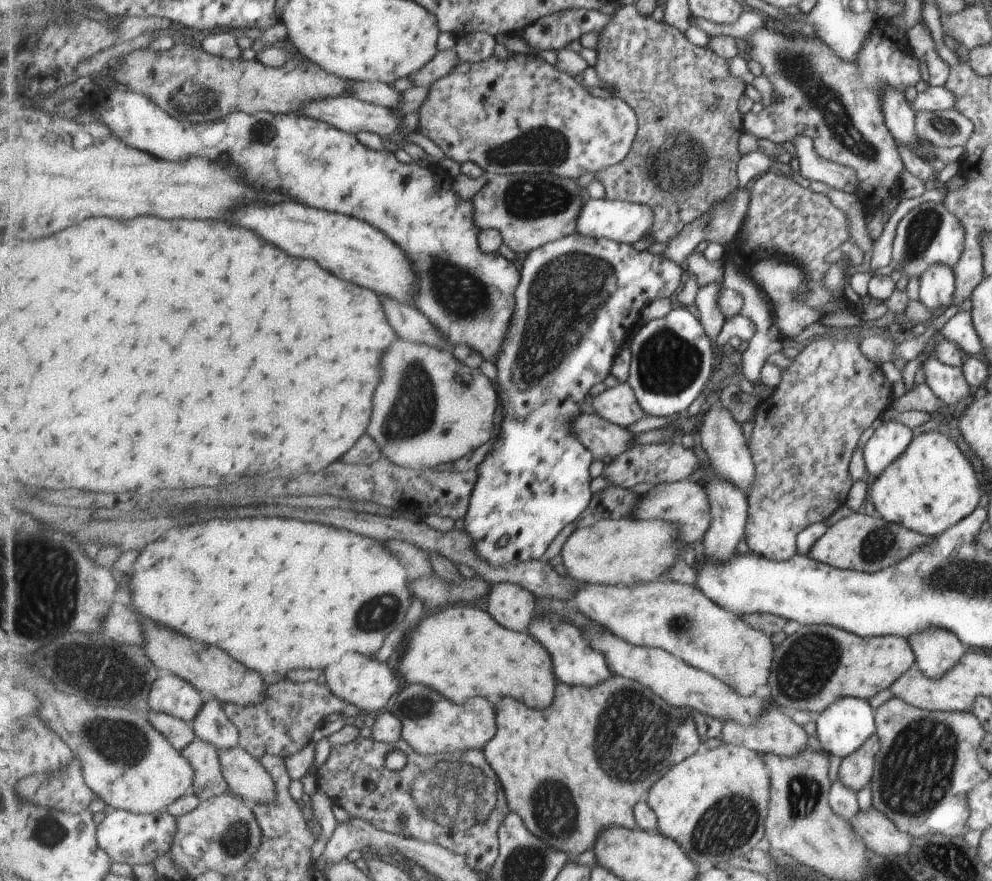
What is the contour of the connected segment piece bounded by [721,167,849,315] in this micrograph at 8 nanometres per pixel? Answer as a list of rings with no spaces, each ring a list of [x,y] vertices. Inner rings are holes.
[[[774,167],[760,174],[750,183],[750,203],[744,216],[742,235],[740,239],[734,238],[729,242],[731,246],[726,250],[728,258],[722,258],[721,262],[727,270],[732,265],[735,270],[741,272],[743,261],[745,270],[749,270],[751,264],[771,258],[775,252],[783,252],[787,256],[787,264],[797,267],[806,277],[808,289],[806,295],[802,296],[804,303],[823,315],[831,314],[837,310],[846,309],[849,301],[846,297],[841,297],[838,303],[830,303],[832,294],[824,285],[824,277],[831,264],[823,260],[825,260],[828,252],[834,248],[839,248],[838,246],[847,239],[849,239],[849,232],[847,231],[847,218],[843,211],[835,207],[825,194],[813,192],[809,187],[803,188],[797,182],[793,182],[792,179],[782,176]]]

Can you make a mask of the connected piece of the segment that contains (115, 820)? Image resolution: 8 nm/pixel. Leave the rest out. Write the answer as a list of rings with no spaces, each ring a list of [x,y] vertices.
[[[109,809],[98,824],[98,843],[114,862],[129,864],[149,864],[157,856],[170,853],[176,838],[178,819],[170,812],[137,814],[123,809]]]

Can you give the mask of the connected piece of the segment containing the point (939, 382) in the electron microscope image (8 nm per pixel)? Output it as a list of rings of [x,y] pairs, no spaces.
[[[933,352],[920,364],[924,383],[942,402],[943,406],[955,406],[970,394],[968,381],[960,367],[944,365]]]

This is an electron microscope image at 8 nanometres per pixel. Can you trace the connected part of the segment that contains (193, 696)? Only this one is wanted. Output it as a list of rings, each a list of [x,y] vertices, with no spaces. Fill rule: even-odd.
[[[171,672],[157,677],[149,702],[151,710],[179,717],[188,723],[195,720],[204,707],[200,689]]]

